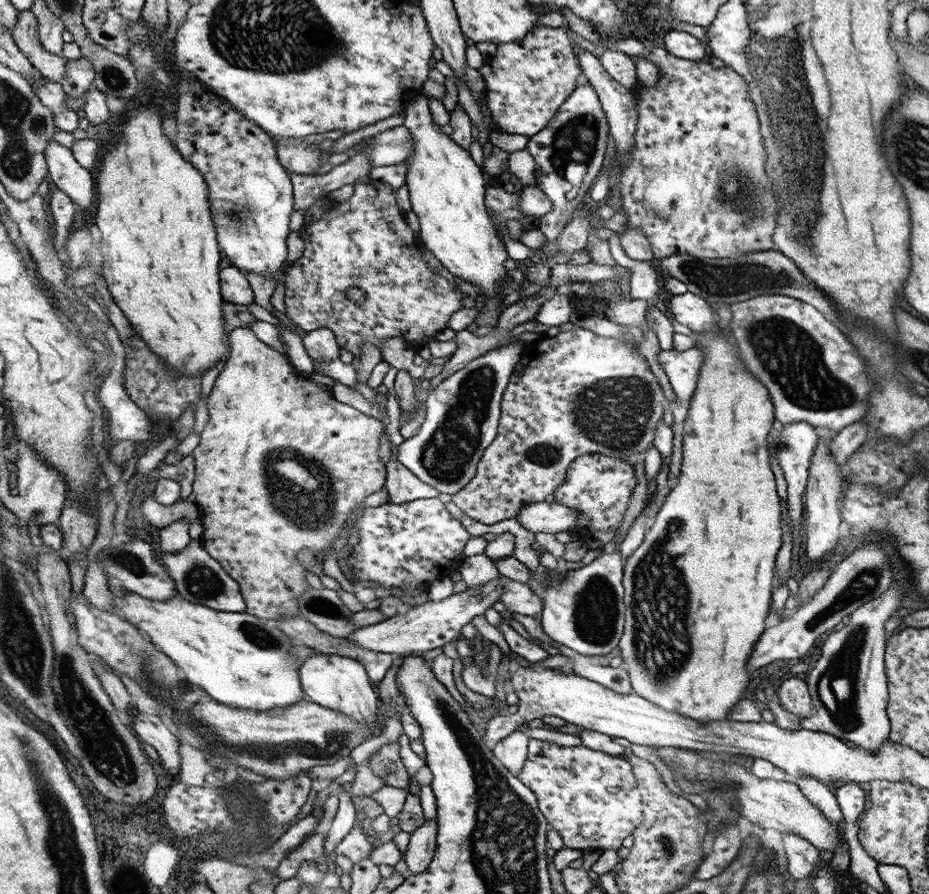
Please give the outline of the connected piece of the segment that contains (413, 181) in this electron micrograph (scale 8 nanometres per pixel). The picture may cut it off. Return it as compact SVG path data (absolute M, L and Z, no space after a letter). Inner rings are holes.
M426 95L407 106L403 125L414 135L411 156L407 158L405 184L412 211L419 219L419 239L454 278L476 286L479 289L477 296L485 295L485 306L478 311L474 322L479 326L494 326L500 306L500 284L504 282L506 272L504 262L509 259L495 224L490 224L487 206L484 206L487 190L482 169L476 166L470 153L451 135L440 131L441 126L436 124L431 114Z

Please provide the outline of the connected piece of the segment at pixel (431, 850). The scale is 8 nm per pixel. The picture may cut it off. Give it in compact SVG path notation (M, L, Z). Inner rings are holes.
M437 818L425 819L424 823L409 835L410 843L406 850L405 861L410 876L416 876L428 870L438 849L436 838L439 835L439 822Z

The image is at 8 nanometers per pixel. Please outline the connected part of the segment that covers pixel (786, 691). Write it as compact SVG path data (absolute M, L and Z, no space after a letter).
M798 677L785 680L778 689L780 706L792 714L796 714L800 720L810 718L813 713L812 698L807 681Z

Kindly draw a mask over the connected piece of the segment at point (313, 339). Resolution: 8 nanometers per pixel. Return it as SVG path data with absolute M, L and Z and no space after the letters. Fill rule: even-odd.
M326 327L316 329L303 337L303 345L314 365L314 373L318 371L318 364L328 364L340 358L340 348L334 332Z

